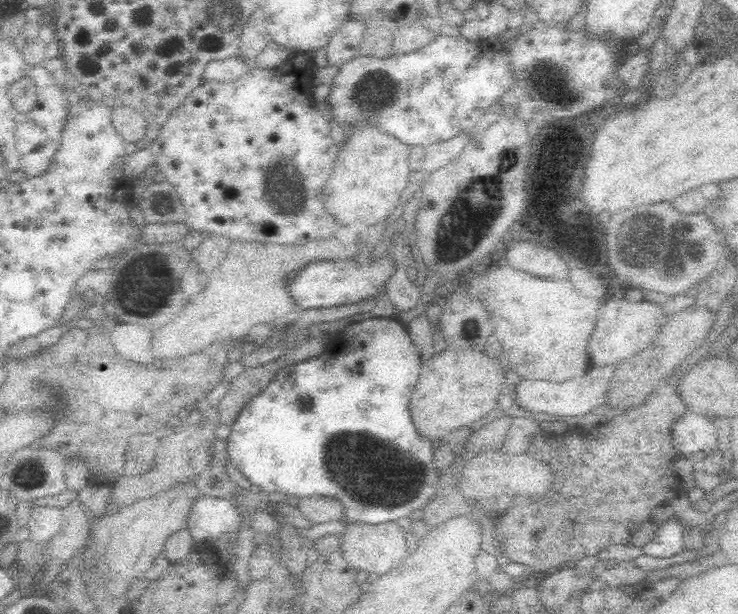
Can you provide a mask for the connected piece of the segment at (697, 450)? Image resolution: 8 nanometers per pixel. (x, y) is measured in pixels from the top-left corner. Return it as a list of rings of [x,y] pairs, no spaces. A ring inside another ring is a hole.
[[[686,414],[674,426],[674,442],[686,458],[698,465],[708,457],[707,452],[718,444],[716,428],[702,416]]]

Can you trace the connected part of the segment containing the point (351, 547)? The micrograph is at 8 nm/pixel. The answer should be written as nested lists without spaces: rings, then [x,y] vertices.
[[[364,522],[348,524],[348,528],[342,536],[342,542],[344,542],[344,556],[352,566],[356,566],[360,570],[376,572],[376,574],[384,574],[384,572],[392,570],[408,556],[404,530],[396,522],[384,522],[378,526],[364,524]]]

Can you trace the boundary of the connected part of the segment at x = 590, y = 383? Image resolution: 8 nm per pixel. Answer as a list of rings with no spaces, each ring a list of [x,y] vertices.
[[[610,364],[610,366],[596,366],[594,370],[590,370],[584,378],[576,378],[576,380],[568,380],[564,384],[550,384],[550,382],[520,382],[518,384],[518,402],[524,408],[530,408],[532,412],[546,412],[546,414],[554,414],[554,416],[584,416],[588,412],[592,412],[594,408],[602,406],[608,402],[608,390],[610,384],[614,380],[618,366]]]

